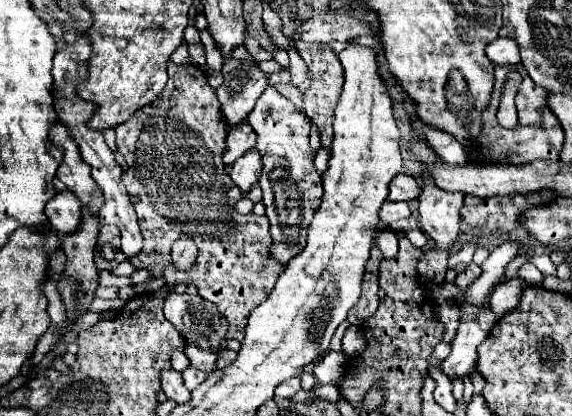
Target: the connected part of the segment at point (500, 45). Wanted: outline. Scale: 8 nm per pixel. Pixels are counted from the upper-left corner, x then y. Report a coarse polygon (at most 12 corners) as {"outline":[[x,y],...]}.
{"outline":[[496,38],[486,48],[488,58],[498,64],[520,64],[518,44]]}

